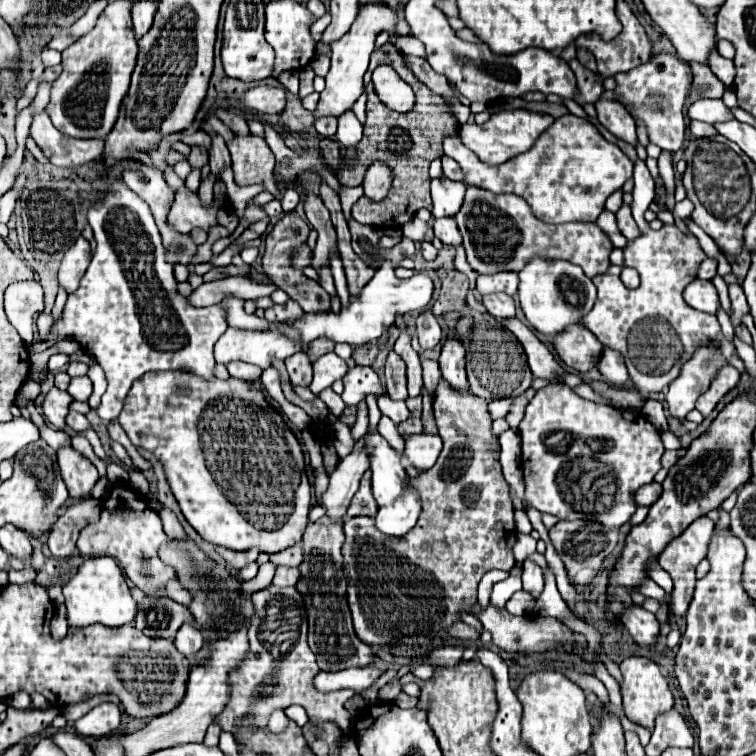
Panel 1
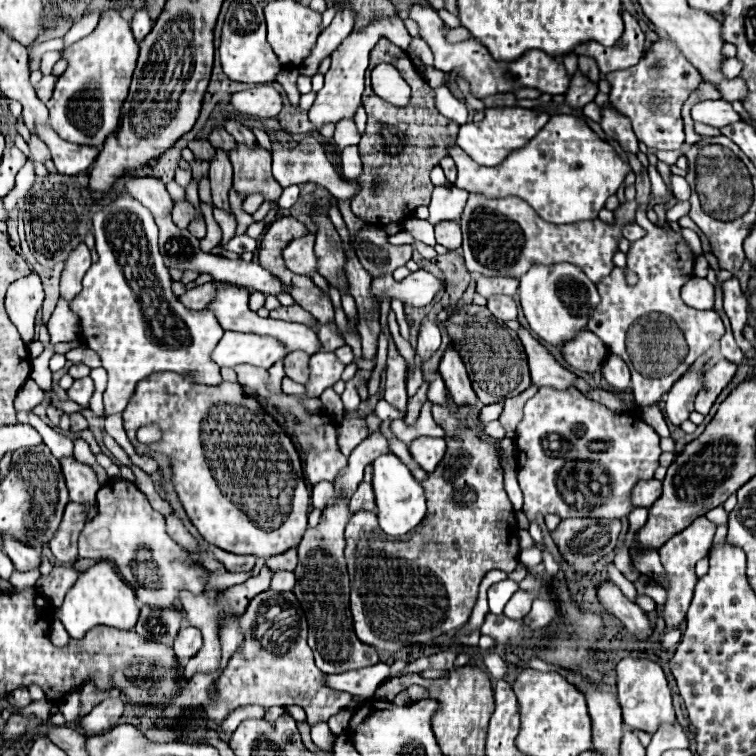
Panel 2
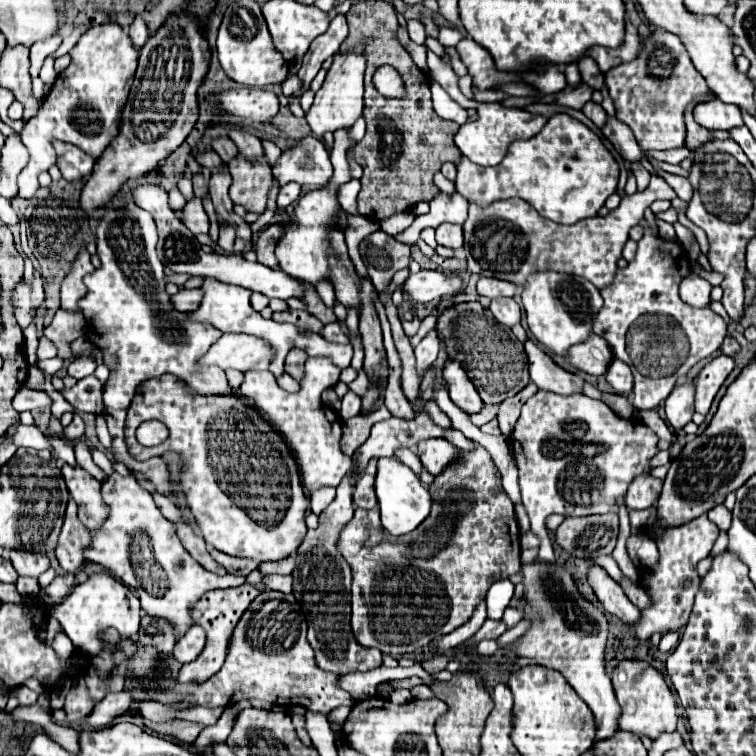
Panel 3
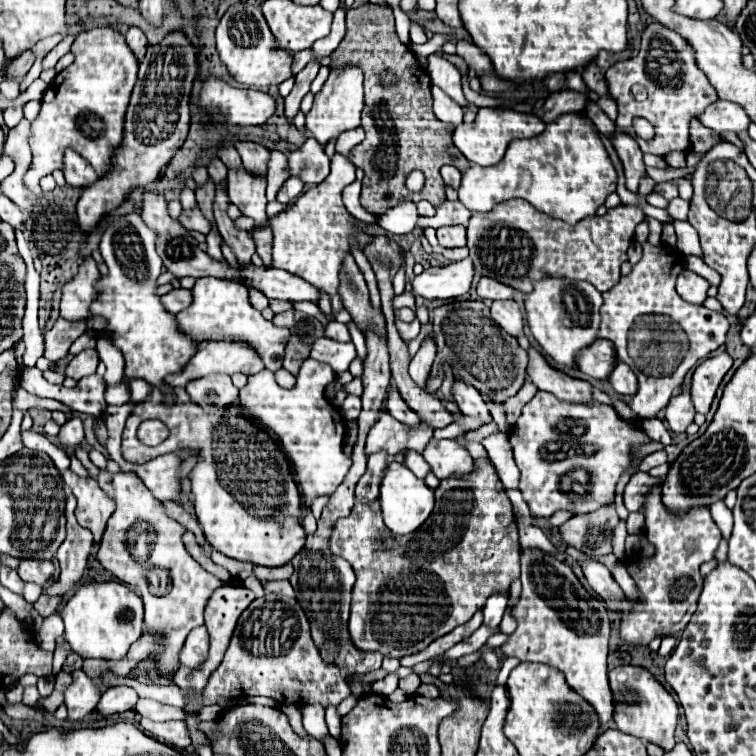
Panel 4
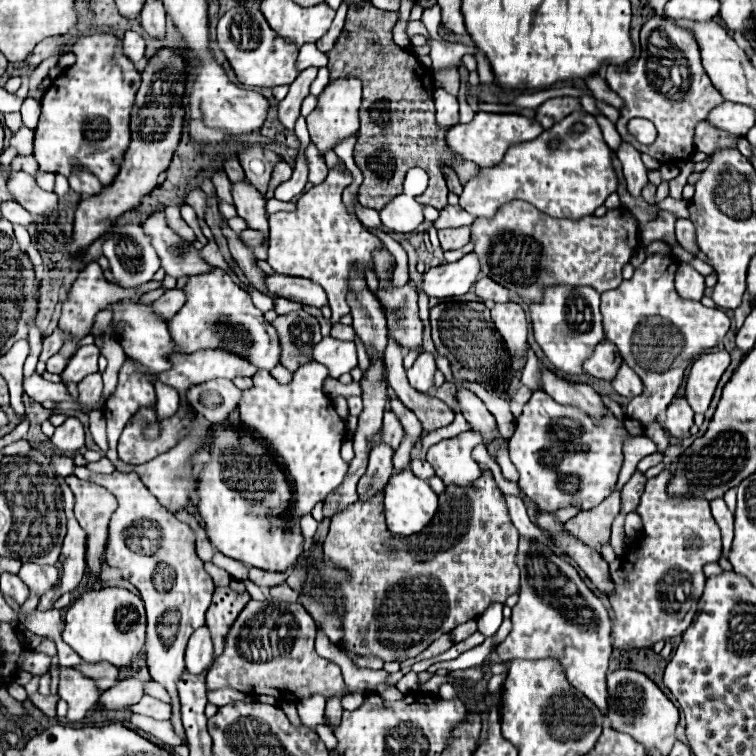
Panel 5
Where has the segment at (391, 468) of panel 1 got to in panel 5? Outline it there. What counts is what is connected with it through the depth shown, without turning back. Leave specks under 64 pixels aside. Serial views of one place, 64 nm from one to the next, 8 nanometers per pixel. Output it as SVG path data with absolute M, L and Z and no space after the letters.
M410 470L394 472L388 484L384 486L384 512L386 512L386 524L388 530L400 536L410 536L420 532L436 514L438 508L438 496L432 492L426 480L416 478Z

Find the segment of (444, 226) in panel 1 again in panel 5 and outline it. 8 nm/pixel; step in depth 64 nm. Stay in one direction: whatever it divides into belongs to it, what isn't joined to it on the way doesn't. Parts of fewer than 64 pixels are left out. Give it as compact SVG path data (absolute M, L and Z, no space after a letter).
M469 226L445 228L437 232L442 250L456 250L456 248L462 248L462 246L466 246L470 242Z

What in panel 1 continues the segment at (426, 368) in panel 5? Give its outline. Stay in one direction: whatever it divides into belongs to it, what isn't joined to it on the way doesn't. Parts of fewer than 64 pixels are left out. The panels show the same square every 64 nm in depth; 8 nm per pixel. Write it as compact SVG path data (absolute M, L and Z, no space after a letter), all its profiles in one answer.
M426 310L416 318L416 334L418 334L420 346L424 350L430 350L440 342L442 330L440 330L440 324L438 324L436 316L432 314L432 310Z

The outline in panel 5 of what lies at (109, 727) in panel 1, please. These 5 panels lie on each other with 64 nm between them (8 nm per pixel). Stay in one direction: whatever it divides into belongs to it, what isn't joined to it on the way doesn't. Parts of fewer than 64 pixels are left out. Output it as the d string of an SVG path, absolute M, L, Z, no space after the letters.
M140 668L130 678L124 678L116 686L104 690L102 696L100 696L100 702L98 702L100 708L104 708L104 710L124 710L132 704L138 704L140 698L144 696L142 688L144 688L146 682L150 682L148 668Z

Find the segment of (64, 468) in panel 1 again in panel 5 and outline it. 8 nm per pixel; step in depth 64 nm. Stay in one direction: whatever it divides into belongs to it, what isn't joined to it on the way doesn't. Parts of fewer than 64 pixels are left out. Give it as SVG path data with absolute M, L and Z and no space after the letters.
M66 476L66 484L76 496L76 506L74 514L80 526L88 534L88 552L86 552L86 562L90 574L98 580L100 568L104 564L104 548L108 540L108 522L114 510L118 508L118 502L108 490L94 482L80 480L76 476Z

